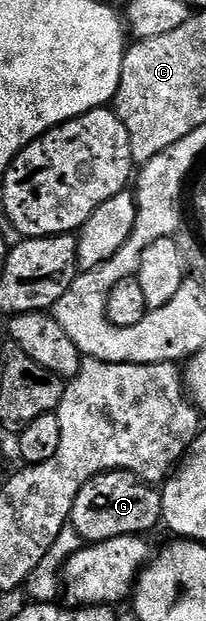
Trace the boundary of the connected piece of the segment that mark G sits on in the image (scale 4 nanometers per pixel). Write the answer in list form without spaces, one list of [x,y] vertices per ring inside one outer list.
[[[114,469],[108,473],[97,475],[81,487],[77,499],[73,503],[70,528],[79,534],[84,542],[108,541],[118,537],[137,537],[150,534],[150,529],[157,526],[163,519],[163,495],[154,484],[142,481],[137,475],[126,473],[124,469]]]

